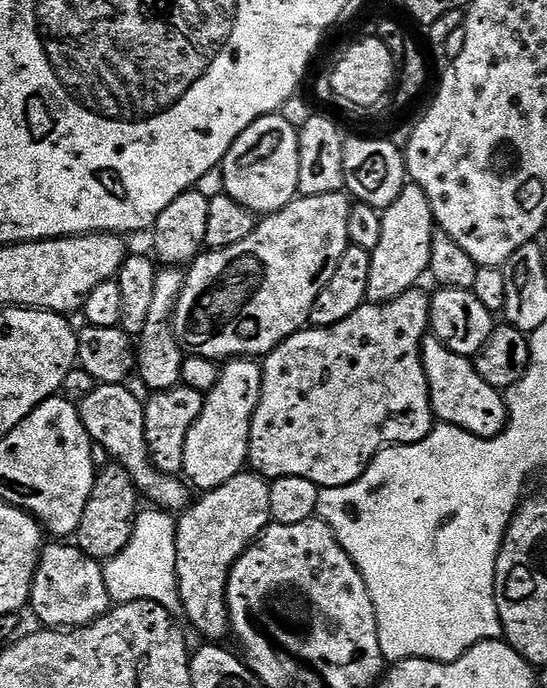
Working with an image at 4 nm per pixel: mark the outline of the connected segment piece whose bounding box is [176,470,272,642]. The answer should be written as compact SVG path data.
M245 470L230 478L217 488L207 489L204 496L188 505L176 520L176 577L180 587L180 601L184 607L184 616L202 635L205 641L220 642L230 632L228 623L228 605L226 603L226 581L236 565L236 559L250 547L260 533L268 527L272 520L270 514L269 481L257 476L251 470Z

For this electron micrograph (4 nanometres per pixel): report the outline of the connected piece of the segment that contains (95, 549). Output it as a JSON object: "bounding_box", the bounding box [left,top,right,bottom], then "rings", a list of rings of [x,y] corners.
{"bounding_box":[74,462,142,560],"rings":[[[108,462],[105,468],[103,465],[96,473],[94,490],[90,490],[90,502],[86,502],[86,510],[82,514],[74,544],[94,560],[113,560],[134,534],[138,509],[141,507],[139,504],[142,504],[141,497],[122,465],[115,462]]]}

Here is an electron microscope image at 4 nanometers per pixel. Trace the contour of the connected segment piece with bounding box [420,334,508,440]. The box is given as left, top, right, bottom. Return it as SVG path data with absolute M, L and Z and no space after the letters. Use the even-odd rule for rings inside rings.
M431 334L425 336L420 343L422 354L422 366L426 370L428 389L430 390L430 402L432 403L432 415L437 421L445 424L453 424L455 428L461 428L480 436L483 440L494 438L508 424L508 402L502 395L501 389L490 386L490 382L482 379L478 374L475 363L469 357L462 354L454 354L454 350L447 348L442 341Z

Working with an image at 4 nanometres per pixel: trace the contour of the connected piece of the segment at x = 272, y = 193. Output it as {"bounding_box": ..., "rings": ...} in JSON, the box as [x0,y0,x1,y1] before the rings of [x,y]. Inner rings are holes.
{"bounding_box":[220,114,300,217],"rings":[[[284,114],[258,118],[230,146],[220,165],[224,179],[223,195],[234,198],[246,210],[261,217],[281,212],[298,196],[300,133]]]}

